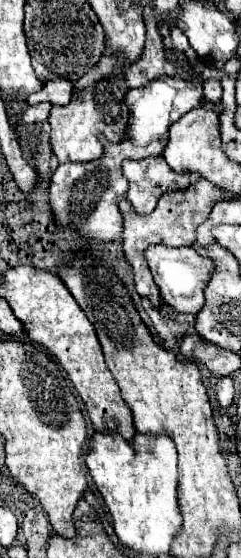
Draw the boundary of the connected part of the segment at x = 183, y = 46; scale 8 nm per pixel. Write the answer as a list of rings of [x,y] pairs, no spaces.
[[[172,28],[172,44],[174,44],[174,50],[176,52],[186,52],[190,46],[188,46],[188,38],[186,38],[186,34],[180,30],[180,28]]]

